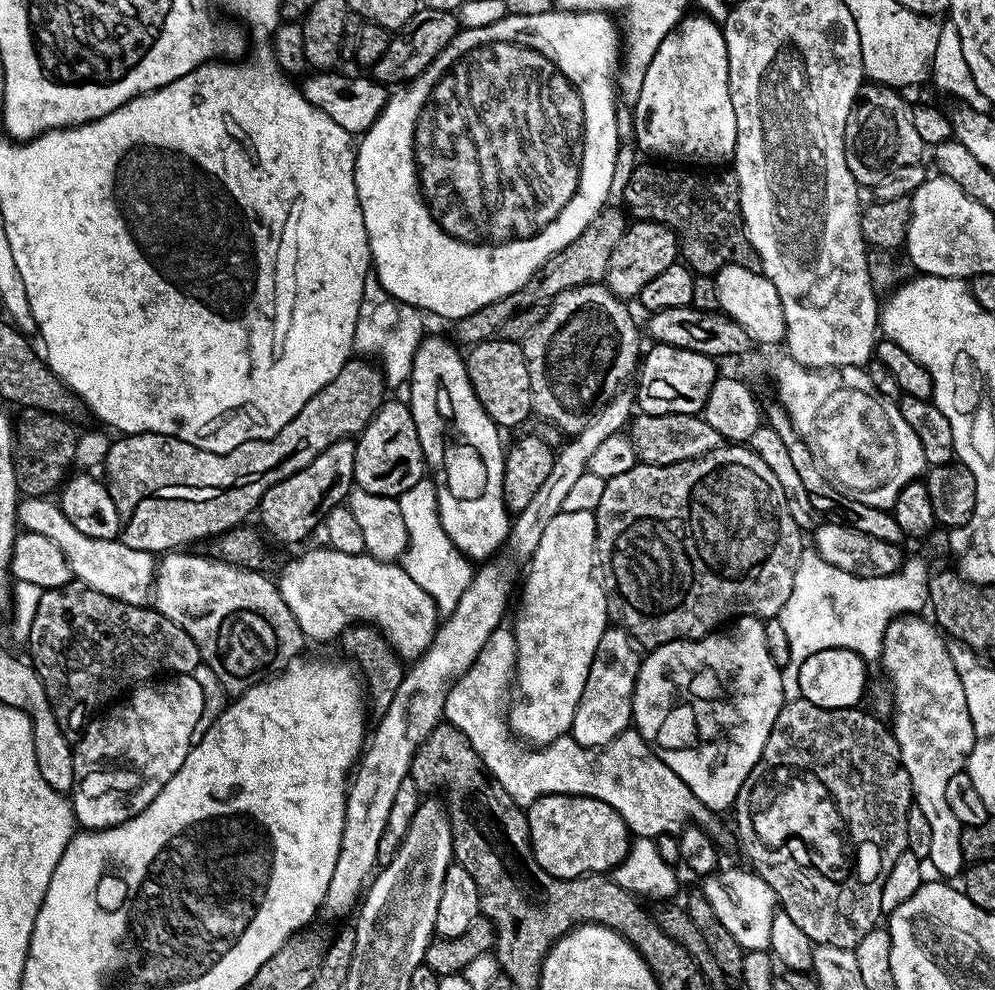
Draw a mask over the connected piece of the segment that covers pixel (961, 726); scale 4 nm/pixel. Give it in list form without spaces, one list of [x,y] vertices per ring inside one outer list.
[[[905,614],[892,620],[884,635],[884,649],[880,652],[878,664],[879,667],[884,667],[884,672],[892,683],[890,704],[894,712],[896,708],[896,717],[890,720],[890,727],[902,750],[902,762],[910,774],[914,804],[922,810],[922,814],[926,814],[926,822],[930,822],[930,850],[926,857],[927,863],[932,863],[944,875],[941,877],[952,878],[948,876],[959,877],[963,873],[966,861],[960,841],[962,826],[958,818],[954,818],[954,810],[950,810],[946,802],[946,785],[950,782],[952,772],[965,771],[970,750],[974,750],[974,722],[970,722],[966,690],[962,686],[962,677],[952,661],[949,645],[935,623],[931,619],[923,620],[924,618],[920,614]]]

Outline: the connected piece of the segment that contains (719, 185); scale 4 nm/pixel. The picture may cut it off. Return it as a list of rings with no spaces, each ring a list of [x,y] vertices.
[[[637,163],[622,197],[625,209],[636,220],[653,220],[676,231],[680,244],[679,259],[693,273],[711,276],[728,264],[760,268],[760,256],[748,241],[740,209],[740,183],[735,171],[703,176],[700,172],[679,172],[679,167],[659,168],[656,164]]]

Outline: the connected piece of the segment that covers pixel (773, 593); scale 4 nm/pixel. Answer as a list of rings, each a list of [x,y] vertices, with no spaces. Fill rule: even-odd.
[[[740,442],[725,443],[710,454],[686,462],[674,462],[670,466],[637,462],[633,468],[626,470],[626,474],[605,480],[605,489],[595,514],[596,547],[602,557],[602,568],[604,564],[602,583],[604,595],[608,597],[609,617],[632,635],[637,645],[645,644],[648,650],[671,640],[707,636],[717,631],[723,620],[731,622],[738,616],[779,617],[782,606],[786,606],[786,598],[790,598],[790,590],[794,590],[794,574],[798,570],[800,555],[806,551],[806,544],[800,537],[803,536],[802,530],[790,514],[788,499],[786,494],[782,494],[782,486],[778,486],[778,478],[774,478],[774,470],[770,470],[770,466],[766,466],[766,462],[762,462],[751,447]]]

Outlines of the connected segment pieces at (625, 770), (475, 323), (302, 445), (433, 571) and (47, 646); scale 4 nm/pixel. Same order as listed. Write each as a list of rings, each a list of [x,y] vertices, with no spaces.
[[[501,626],[494,630],[494,634],[490,634],[490,638],[486,638],[486,646],[482,646],[478,658],[474,658],[470,670],[466,670],[466,674],[462,674],[452,683],[452,689],[446,694],[444,703],[444,720],[462,730],[462,734],[466,734],[470,746],[474,746],[478,758],[484,764],[487,775],[491,776],[502,790],[506,790],[506,794],[510,794],[515,804],[527,810],[535,800],[550,794],[593,796],[614,806],[614,810],[618,810],[618,814],[628,824],[629,833],[640,838],[672,834],[689,822],[708,826],[713,813],[705,804],[698,802],[686,782],[682,782],[682,778],[678,778],[678,774],[674,774],[674,770],[670,770],[670,766],[660,760],[659,755],[635,730],[624,732],[604,748],[584,748],[570,734],[560,736],[554,742],[543,746],[526,746],[525,741],[514,738],[512,729],[508,727],[508,695],[514,692],[515,678],[516,634],[511,627]]]
[[[605,207],[591,220],[582,234],[570,242],[570,246],[551,256],[517,292],[490,306],[482,306],[482,310],[474,310],[474,314],[455,321],[457,336],[455,339],[464,346],[481,344],[493,339],[500,331],[500,324],[506,322],[506,318],[521,312],[523,308],[550,302],[558,294],[579,285],[601,283],[609,266],[610,254],[613,253],[614,246],[621,240],[628,225],[627,215],[619,207],[618,209],[612,207]]]
[[[350,358],[342,370],[338,370],[338,374],[326,382],[326,386],[322,386],[322,390],[318,390],[318,394],[314,394],[314,398],[310,398],[310,402],[306,402],[306,406],[302,406],[302,410],[298,410],[286,426],[282,426],[282,430],[278,430],[276,436],[247,440],[229,452],[202,450],[198,446],[190,446],[190,442],[182,442],[182,438],[153,432],[133,432],[113,439],[102,471],[105,472],[103,475],[110,498],[114,498],[114,506],[118,506],[120,543],[134,550],[167,554],[192,546],[188,544],[196,544],[199,540],[211,541],[231,528],[241,527],[247,521],[244,519],[257,511],[260,499],[270,486],[278,486],[278,482],[290,478],[290,474],[298,474],[298,470],[310,466],[322,450],[334,446],[334,442],[339,440],[355,437],[372,421],[373,414],[385,403],[386,385],[381,369],[375,363],[367,362],[364,358]]]
[[[425,478],[410,486],[398,498],[400,502],[400,513],[406,522],[408,531],[408,549],[405,550],[402,557],[402,567],[426,594],[430,594],[436,600],[437,605],[451,610],[456,607],[458,598],[470,586],[473,565],[467,556],[461,554],[450,542],[446,530],[442,528],[440,515],[438,514],[438,502],[436,501],[436,485],[431,479]]]
[[[79,582],[41,591],[38,614],[34,614],[26,647],[32,655],[30,663],[45,687],[54,718],[67,734],[83,732],[85,724],[101,709],[123,697],[136,685],[157,679],[163,673],[160,672],[163,668],[168,674],[191,674],[202,662],[194,638],[190,638],[186,630],[170,622],[160,612],[148,606],[115,600]]]

